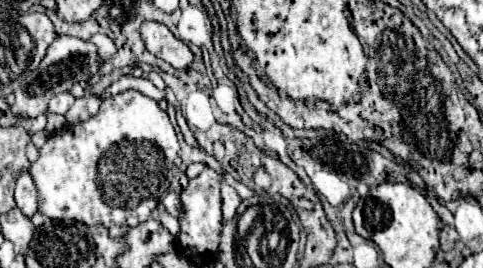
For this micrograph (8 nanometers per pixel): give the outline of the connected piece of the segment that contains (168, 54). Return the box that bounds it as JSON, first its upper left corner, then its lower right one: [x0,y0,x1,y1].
[140,22,192,70]

